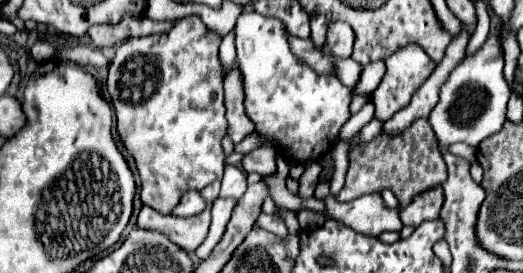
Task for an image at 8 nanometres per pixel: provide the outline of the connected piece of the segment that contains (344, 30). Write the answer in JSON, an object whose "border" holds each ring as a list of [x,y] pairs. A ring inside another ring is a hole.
{"border":[[[333,22],[329,26],[325,48],[329,48],[329,52],[333,52],[335,58],[351,58],[353,44],[355,44],[355,32],[349,24]]]}

